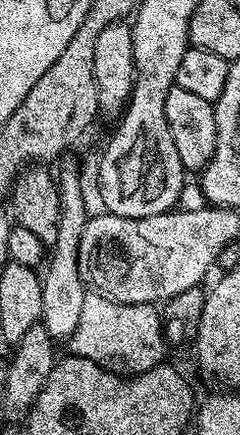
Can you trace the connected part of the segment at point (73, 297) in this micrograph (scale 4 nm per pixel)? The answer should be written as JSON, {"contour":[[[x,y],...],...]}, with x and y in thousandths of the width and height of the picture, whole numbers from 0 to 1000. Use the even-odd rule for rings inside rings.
{"contour":[[[279,366],[246,377],[254,384],[242,391],[258,471],[258,499],[242,506],[242,554],[213,568],[175,623],[175,747],[225,784],[283,784],[300,777],[325,754],[358,676],[358,653],[325,628],[325,554],[342,549],[342,526],[367,515],[375,483],[350,469],[350,421],[333,414],[333,384],[308,368]]]}

